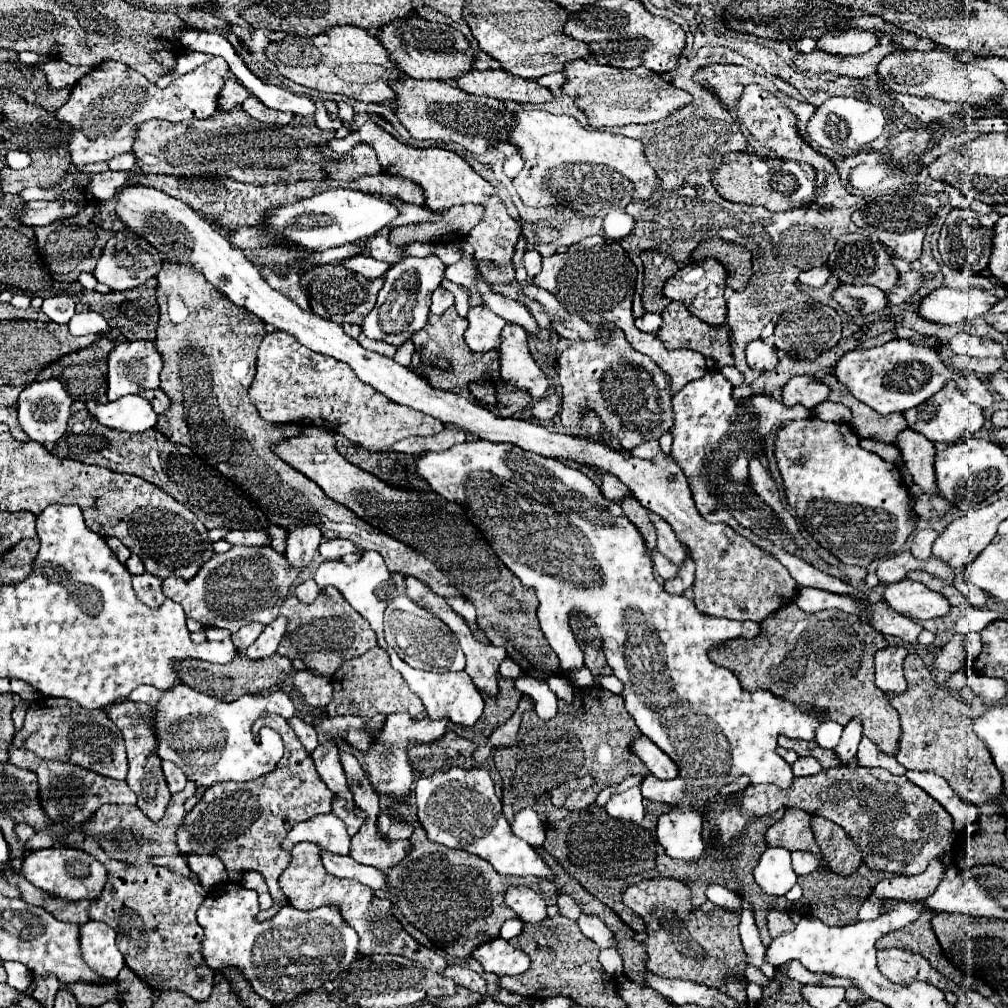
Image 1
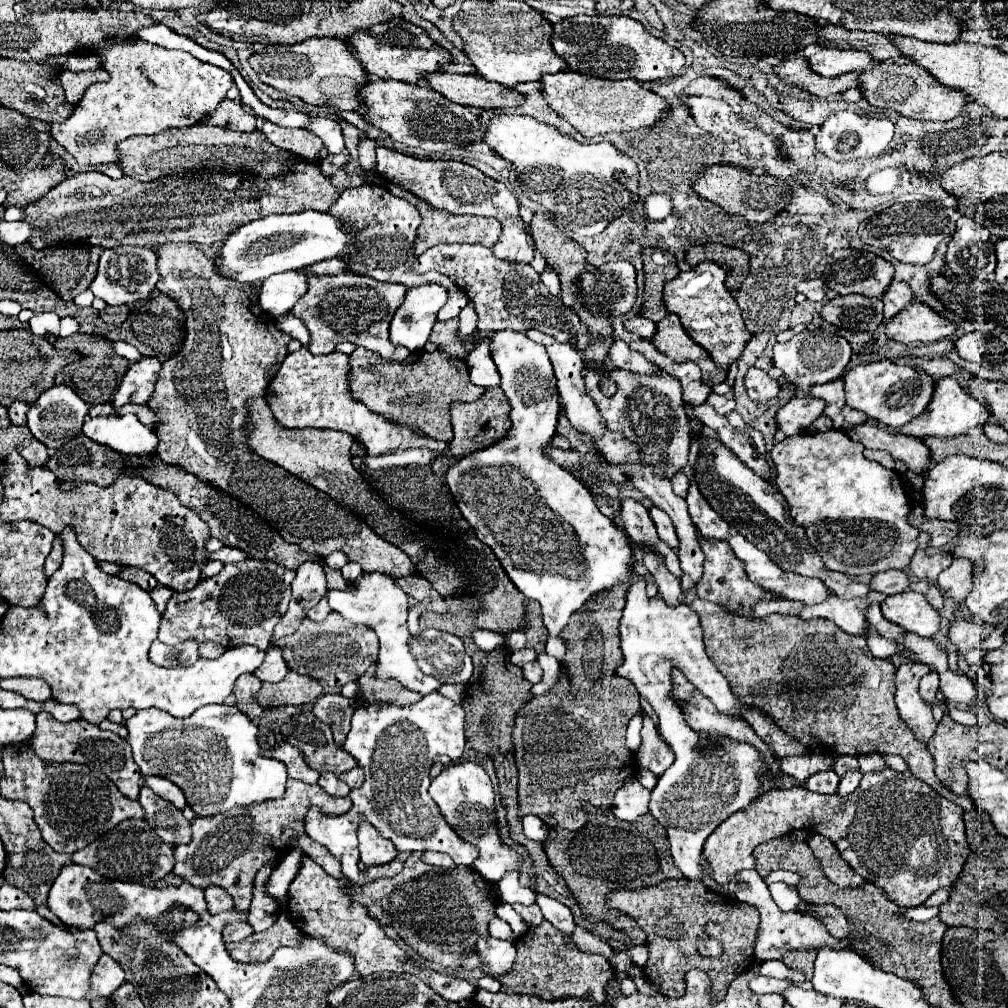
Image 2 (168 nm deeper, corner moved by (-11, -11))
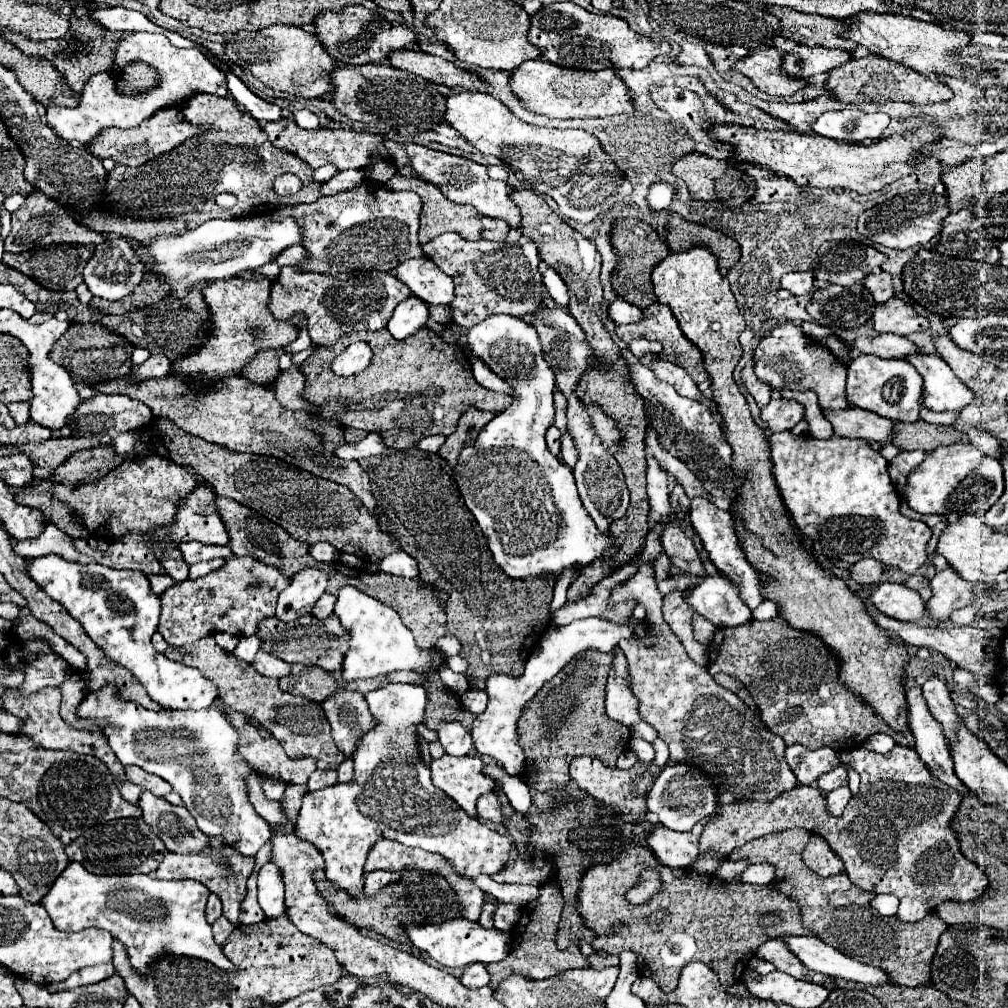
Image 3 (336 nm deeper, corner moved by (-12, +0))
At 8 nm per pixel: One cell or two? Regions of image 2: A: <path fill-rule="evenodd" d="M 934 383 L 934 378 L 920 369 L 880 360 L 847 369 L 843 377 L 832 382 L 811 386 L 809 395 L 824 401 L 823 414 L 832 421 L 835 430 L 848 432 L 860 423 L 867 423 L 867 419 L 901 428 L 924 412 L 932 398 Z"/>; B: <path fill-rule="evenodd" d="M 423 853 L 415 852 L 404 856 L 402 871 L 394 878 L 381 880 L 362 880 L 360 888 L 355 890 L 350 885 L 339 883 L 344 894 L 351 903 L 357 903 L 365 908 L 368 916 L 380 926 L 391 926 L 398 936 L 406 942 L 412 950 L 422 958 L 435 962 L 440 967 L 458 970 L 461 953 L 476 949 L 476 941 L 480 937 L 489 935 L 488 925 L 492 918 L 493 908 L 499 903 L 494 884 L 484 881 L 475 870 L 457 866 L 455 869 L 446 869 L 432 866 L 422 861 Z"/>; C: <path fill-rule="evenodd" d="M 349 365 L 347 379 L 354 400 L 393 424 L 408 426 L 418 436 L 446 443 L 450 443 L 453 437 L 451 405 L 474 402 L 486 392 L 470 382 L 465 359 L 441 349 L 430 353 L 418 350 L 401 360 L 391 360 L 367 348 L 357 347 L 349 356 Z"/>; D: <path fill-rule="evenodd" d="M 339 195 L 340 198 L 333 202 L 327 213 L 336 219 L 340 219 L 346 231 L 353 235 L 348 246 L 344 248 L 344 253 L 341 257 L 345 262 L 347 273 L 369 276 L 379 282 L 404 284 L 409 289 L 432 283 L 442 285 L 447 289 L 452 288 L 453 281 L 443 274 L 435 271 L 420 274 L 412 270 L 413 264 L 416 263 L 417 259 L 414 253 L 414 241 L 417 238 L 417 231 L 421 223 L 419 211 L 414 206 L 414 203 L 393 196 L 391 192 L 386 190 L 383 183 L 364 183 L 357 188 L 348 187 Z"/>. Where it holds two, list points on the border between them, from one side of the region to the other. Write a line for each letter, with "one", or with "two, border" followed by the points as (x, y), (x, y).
A: two, border (843, 377), (845, 402), (850, 407), (861, 411), (867, 418)
B: one
C: one
D: one

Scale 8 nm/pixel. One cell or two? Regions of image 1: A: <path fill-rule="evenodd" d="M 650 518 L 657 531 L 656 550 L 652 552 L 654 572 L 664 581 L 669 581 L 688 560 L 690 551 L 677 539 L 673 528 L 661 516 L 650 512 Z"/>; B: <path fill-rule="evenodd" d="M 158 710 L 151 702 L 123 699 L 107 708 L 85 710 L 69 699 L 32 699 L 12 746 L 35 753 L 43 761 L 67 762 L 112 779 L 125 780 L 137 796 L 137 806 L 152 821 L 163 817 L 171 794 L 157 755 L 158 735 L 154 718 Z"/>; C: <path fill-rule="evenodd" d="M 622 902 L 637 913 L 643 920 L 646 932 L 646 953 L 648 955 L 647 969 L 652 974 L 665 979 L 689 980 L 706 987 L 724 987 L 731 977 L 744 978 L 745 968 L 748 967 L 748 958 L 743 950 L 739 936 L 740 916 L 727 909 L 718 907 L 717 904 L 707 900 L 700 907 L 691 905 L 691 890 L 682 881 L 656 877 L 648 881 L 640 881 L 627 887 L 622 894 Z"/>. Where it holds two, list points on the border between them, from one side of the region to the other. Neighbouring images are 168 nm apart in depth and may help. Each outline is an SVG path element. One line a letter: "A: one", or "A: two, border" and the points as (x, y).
A: two, border (655, 550), (674, 566), (678, 567)
B: two, border (106, 708), (105, 710), (110, 720), (120, 731), (125, 747), (127, 757), (125, 779)
C: one

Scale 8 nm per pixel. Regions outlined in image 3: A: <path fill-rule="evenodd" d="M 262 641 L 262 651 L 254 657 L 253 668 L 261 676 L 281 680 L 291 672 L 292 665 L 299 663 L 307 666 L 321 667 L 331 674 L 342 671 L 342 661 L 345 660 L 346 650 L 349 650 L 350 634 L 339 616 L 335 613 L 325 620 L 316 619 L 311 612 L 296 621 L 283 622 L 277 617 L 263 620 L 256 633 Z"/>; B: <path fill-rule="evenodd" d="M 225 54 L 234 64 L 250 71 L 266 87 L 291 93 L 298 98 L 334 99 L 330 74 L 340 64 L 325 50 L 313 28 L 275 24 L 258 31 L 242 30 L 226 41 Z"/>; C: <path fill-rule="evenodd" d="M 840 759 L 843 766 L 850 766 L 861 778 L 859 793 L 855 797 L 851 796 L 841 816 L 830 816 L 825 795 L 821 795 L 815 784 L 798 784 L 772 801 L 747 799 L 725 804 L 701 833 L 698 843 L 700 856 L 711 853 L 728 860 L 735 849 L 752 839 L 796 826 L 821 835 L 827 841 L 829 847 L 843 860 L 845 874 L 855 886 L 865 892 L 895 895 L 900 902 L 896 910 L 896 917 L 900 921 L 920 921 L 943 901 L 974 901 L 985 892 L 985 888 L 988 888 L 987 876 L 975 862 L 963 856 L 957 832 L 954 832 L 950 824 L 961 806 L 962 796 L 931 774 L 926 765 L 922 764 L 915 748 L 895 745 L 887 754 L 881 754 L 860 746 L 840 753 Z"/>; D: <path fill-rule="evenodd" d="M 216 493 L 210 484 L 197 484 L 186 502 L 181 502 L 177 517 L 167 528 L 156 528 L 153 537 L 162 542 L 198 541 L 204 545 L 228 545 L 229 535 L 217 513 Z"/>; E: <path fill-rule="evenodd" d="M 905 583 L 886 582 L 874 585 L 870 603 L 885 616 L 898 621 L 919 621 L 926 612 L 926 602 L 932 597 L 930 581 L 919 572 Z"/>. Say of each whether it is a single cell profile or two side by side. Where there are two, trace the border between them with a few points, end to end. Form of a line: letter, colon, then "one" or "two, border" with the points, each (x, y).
A: two, border (262, 650), (264, 649), (282, 660), (286, 660), (291, 665)
B: one
C: one
D: one
E: two, border (903, 584), (913, 588), (925, 602)

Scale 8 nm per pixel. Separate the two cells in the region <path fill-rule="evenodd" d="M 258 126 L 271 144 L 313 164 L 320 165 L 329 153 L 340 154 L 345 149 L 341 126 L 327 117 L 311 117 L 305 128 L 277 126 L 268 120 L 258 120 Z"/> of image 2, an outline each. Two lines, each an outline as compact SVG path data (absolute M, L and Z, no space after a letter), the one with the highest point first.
M317 116L310 118L309 126L305 126L305 130L309 130L312 134L324 141L326 149L330 154L340 154L344 151L344 136L336 121L330 118Z
M258 120L258 126L271 144L303 161L320 165L329 155L324 141L305 128L277 126L268 120Z

